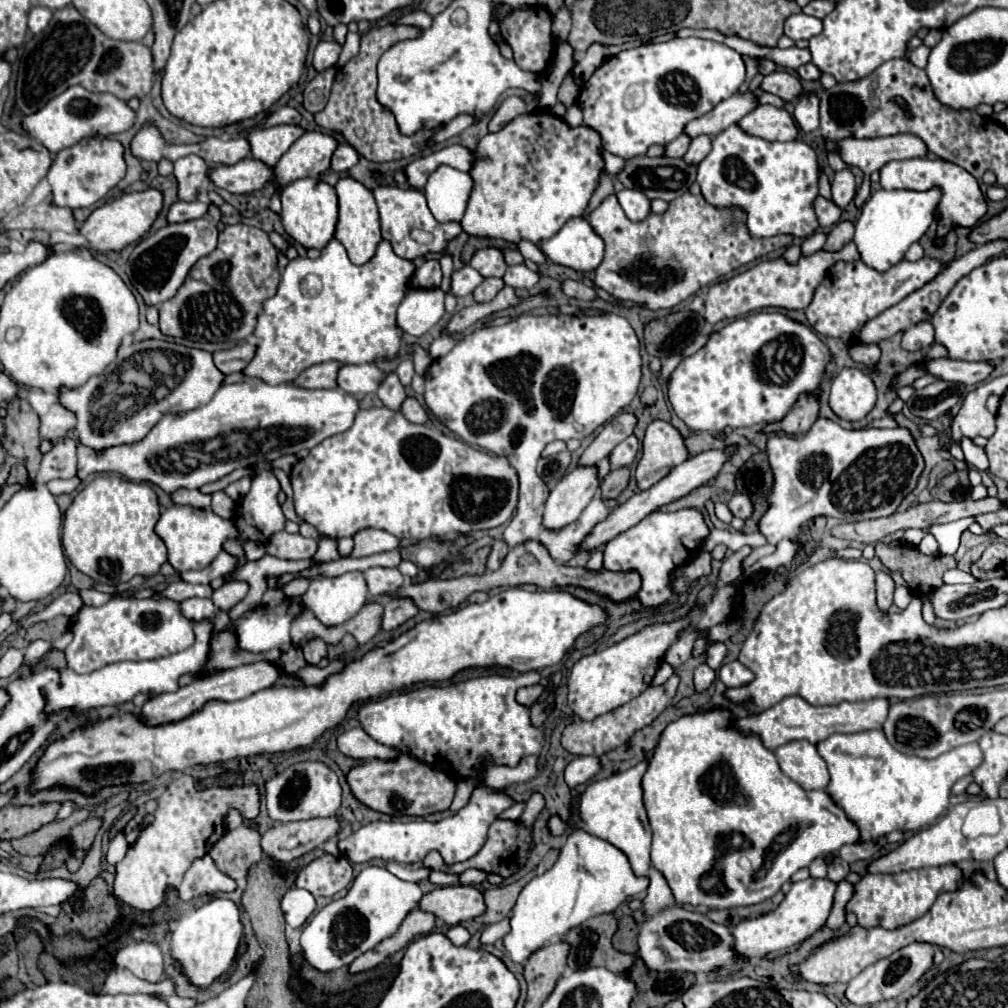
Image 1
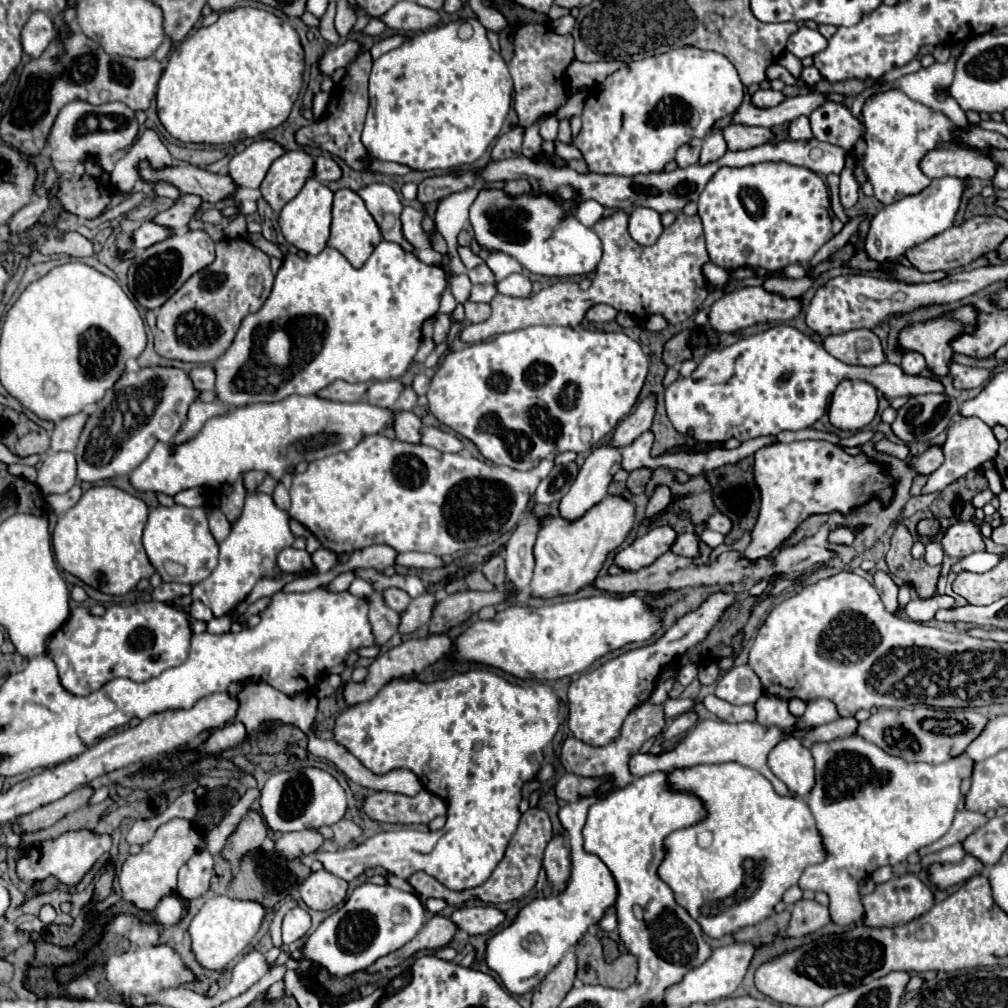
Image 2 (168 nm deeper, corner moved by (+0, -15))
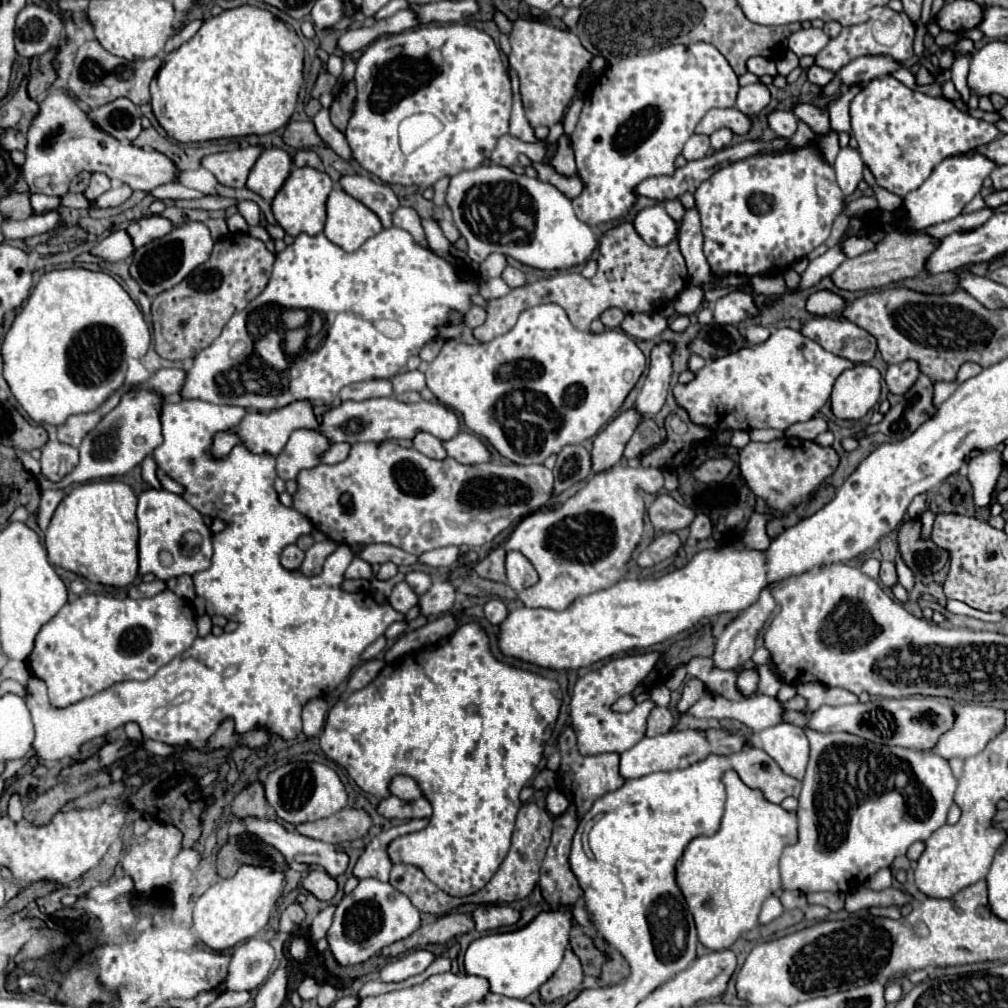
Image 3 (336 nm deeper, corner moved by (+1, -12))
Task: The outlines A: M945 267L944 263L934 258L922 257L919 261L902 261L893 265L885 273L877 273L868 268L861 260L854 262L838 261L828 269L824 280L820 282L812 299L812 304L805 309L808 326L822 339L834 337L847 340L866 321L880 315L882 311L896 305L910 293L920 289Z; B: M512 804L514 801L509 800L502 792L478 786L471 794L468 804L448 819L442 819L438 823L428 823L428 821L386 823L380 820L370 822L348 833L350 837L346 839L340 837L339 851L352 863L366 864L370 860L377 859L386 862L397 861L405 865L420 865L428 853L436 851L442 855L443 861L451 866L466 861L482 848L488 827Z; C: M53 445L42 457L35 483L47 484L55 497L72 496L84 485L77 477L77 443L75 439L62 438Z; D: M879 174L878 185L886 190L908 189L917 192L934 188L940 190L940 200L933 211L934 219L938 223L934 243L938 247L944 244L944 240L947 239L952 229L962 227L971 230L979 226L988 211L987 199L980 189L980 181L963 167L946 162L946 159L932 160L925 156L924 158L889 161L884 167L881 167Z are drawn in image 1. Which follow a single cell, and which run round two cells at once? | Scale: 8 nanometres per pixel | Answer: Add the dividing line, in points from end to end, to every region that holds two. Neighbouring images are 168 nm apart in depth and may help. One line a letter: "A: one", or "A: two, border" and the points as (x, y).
A: one
B: one
C: two, border (76, 476), (52, 478), (47, 484)
D: one

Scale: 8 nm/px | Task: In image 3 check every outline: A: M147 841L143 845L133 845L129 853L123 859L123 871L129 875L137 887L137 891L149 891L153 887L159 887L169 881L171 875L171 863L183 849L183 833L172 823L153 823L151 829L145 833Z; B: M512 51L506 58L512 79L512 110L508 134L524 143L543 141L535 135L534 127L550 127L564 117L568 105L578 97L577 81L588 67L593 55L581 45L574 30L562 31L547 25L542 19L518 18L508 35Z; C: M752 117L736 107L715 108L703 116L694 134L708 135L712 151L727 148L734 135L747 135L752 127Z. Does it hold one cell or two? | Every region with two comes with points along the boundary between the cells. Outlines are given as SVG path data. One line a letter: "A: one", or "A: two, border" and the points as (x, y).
A: one
B: two, border (509, 69), (511, 68), (514, 71), (519, 82), (519, 100), (526, 120), (533, 128)
C: two, border (734, 134), (724, 127), (715, 130), (709, 136)

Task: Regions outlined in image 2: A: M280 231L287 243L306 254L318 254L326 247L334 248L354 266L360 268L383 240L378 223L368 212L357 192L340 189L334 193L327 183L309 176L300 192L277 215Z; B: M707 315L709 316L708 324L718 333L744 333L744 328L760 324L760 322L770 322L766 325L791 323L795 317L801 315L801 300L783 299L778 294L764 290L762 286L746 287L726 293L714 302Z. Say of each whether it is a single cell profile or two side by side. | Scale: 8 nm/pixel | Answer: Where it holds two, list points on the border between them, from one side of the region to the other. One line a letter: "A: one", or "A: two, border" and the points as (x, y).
A: two, border (334, 193), (331, 219), (327, 244)
B: one

